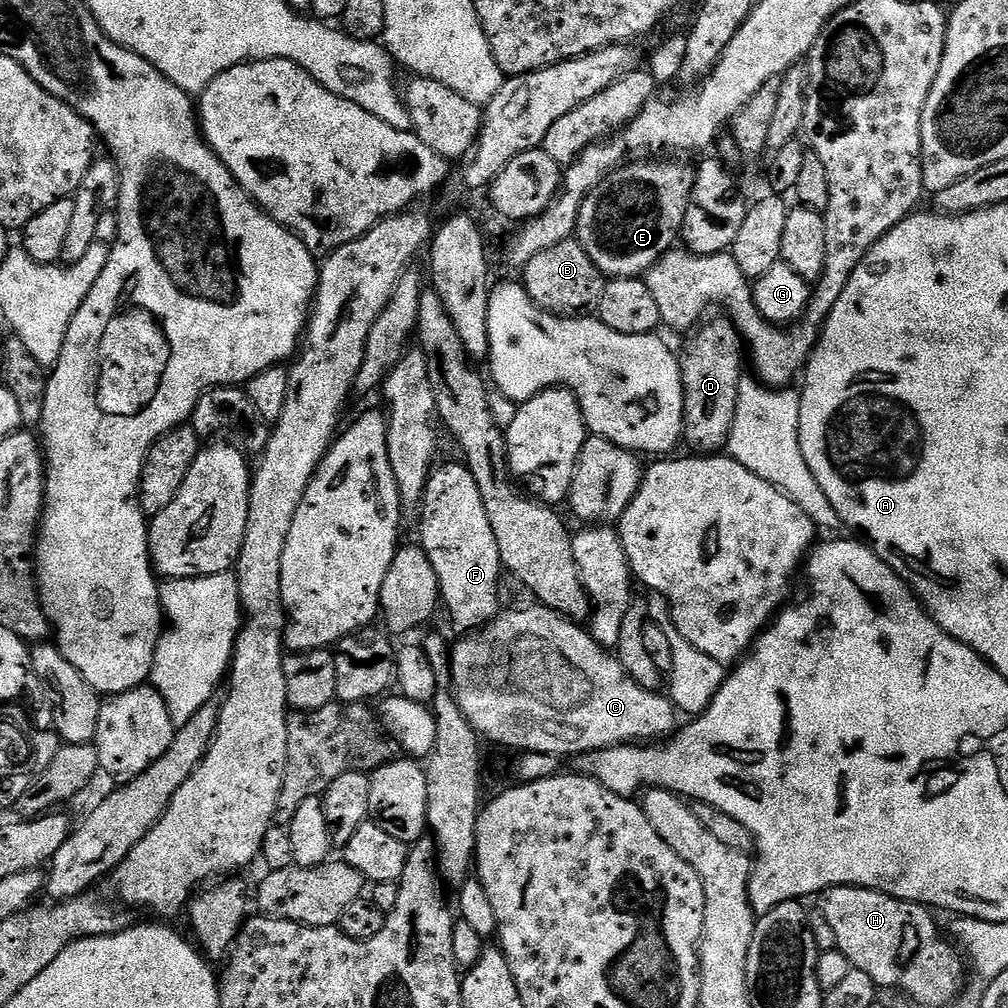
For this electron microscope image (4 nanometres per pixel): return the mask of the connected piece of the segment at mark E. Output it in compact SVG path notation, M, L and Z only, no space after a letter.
M640 158L635 162L625 163L605 180L601 180L598 187L584 199L574 236L579 240L582 250L590 254L590 262L594 262L594 266L598 266L605 277L643 277L667 252L677 247L686 218L686 206L690 206L690 194L694 190L696 168L664 159Z

